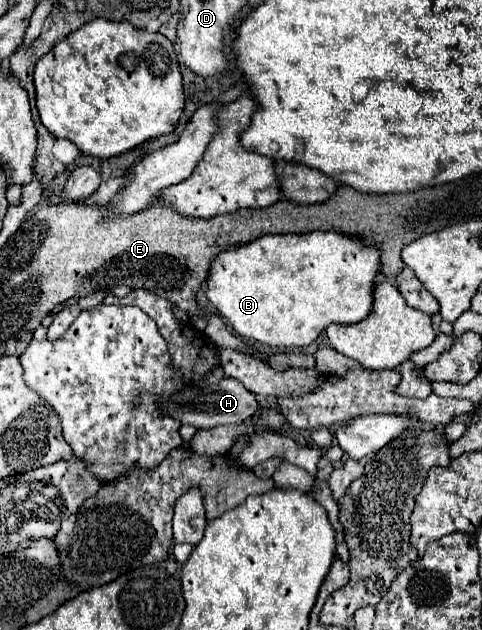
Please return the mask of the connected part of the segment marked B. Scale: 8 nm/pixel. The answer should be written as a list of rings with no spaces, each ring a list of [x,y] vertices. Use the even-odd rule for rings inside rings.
[[[340,232],[266,234],[250,244],[224,250],[214,258],[206,296],[242,338],[278,348],[306,348],[326,326],[356,324],[370,314],[380,272],[380,250],[364,244],[364,240]]]

